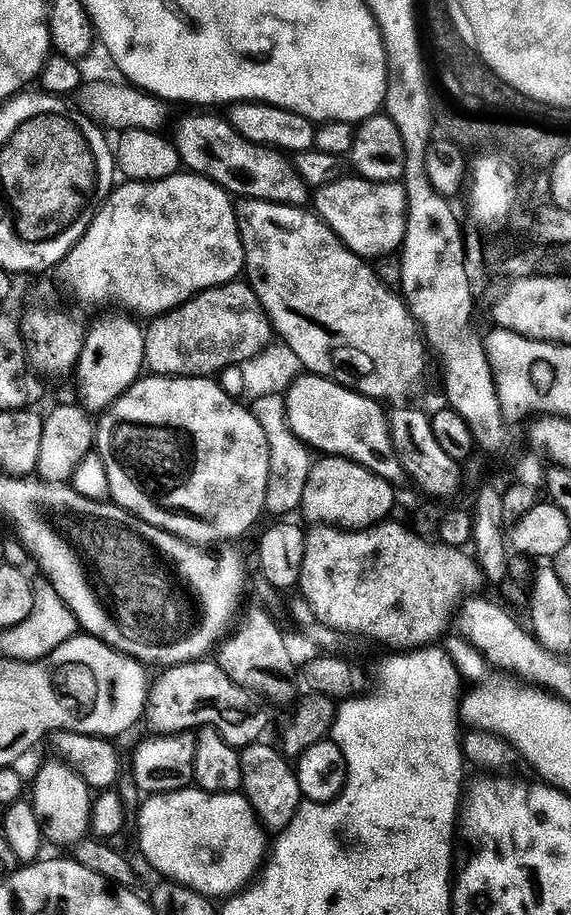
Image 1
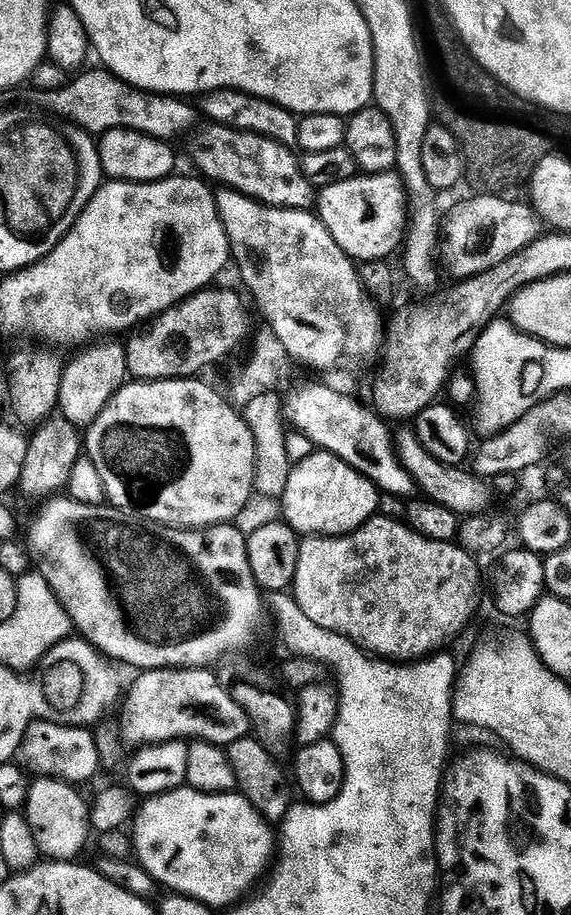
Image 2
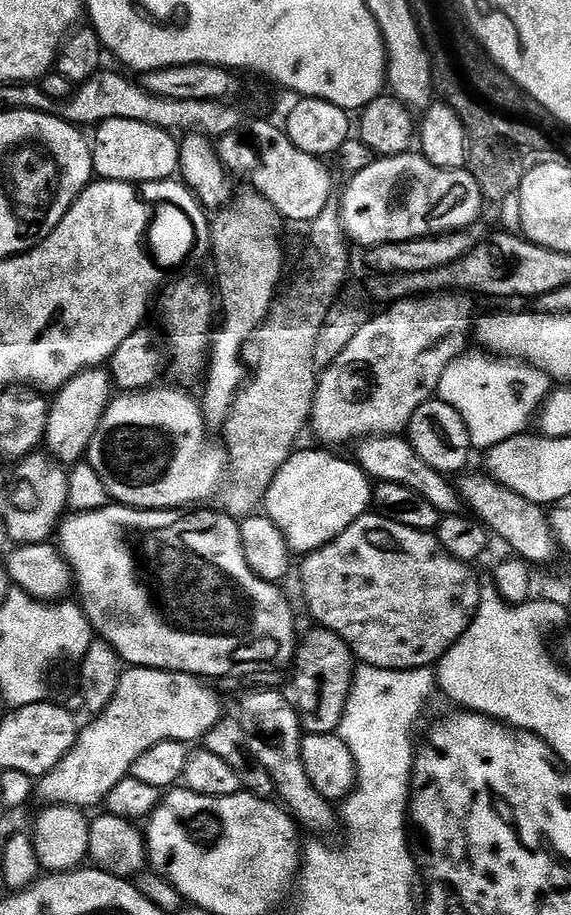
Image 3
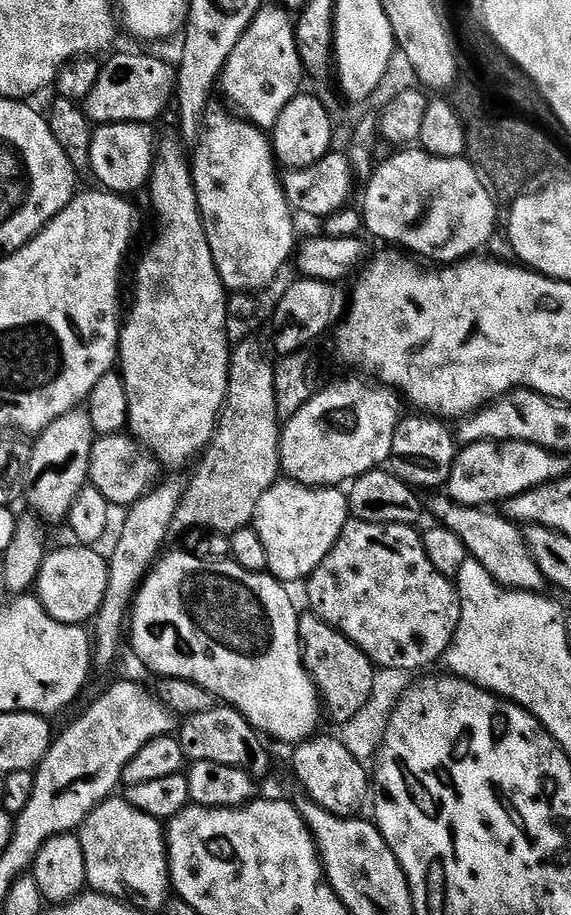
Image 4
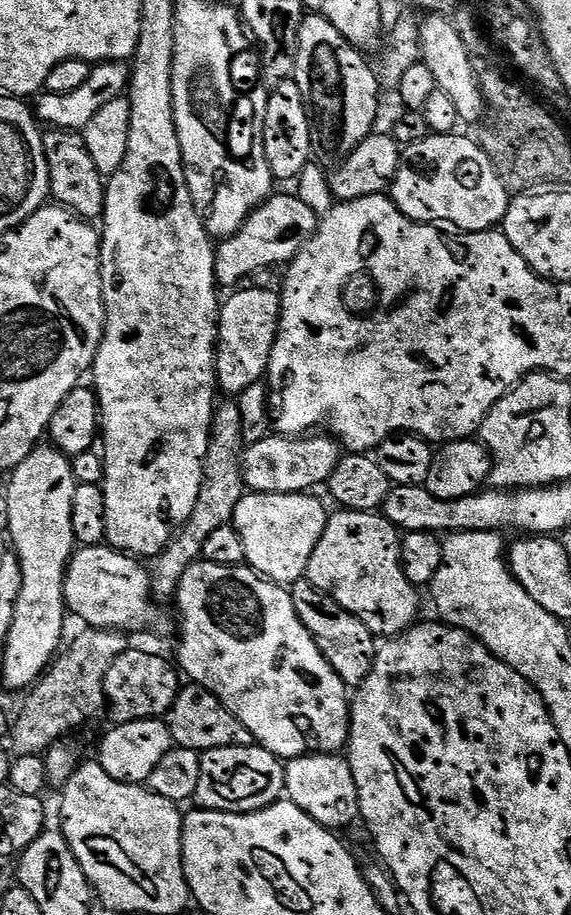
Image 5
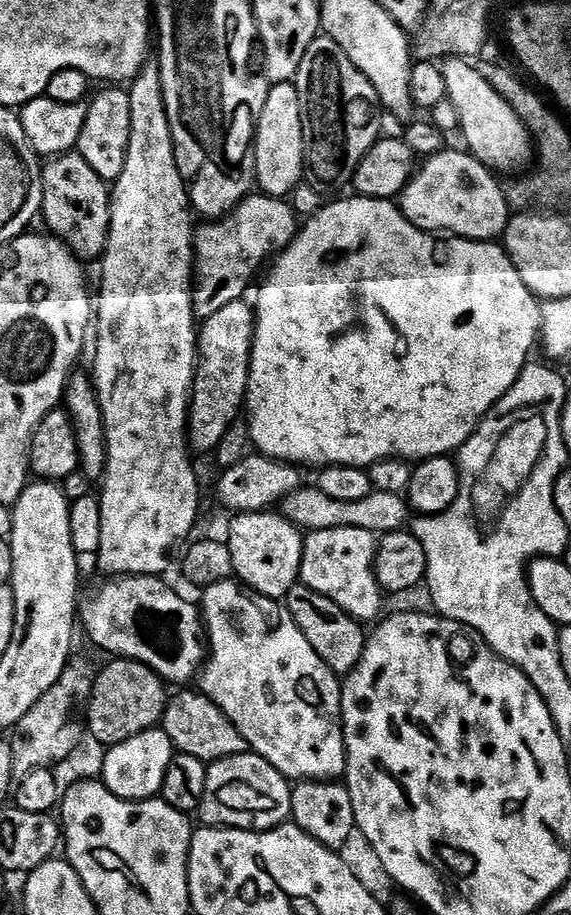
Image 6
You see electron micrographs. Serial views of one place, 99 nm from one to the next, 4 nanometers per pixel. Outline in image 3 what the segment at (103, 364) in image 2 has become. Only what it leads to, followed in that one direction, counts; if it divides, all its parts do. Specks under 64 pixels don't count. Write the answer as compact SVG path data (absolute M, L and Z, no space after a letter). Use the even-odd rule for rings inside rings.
M103 367L90 368L55 393L48 409L48 425L43 443L53 460L64 466L75 466L85 459L90 442L98 430L105 410L114 399L112 377Z

